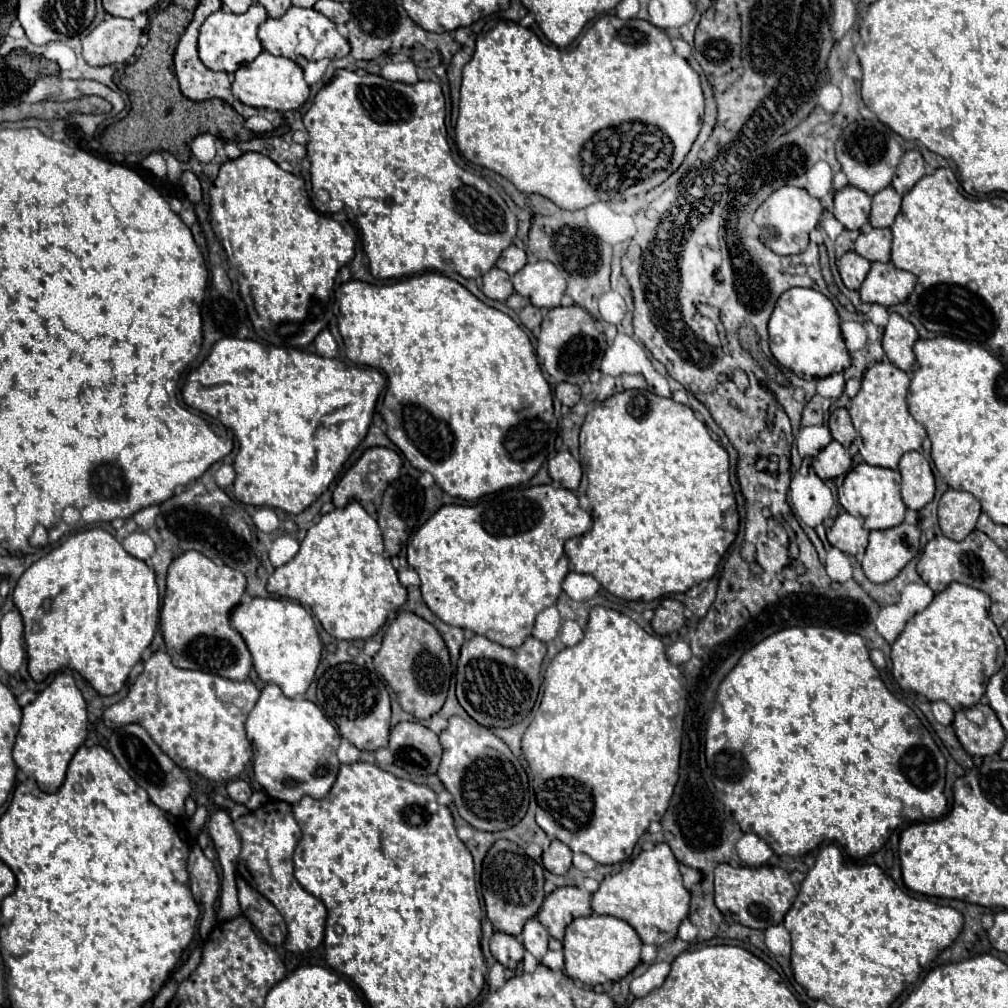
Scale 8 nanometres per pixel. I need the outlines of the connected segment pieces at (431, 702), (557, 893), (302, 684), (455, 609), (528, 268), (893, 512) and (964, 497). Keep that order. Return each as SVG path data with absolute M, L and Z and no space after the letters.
M399 611L383 637L383 647L373 657L373 665L397 693L403 711L417 719L429 719L443 707L451 681L449 651L437 629L419 615Z
M559 887L553 893L549 893L537 913L537 919L541 925L549 931L551 937L563 939L565 927L575 917L587 917L591 915L591 893L579 887Z
M253 597L249 603L241 603L233 609L231 627L245 639L261 681L279 685L285 697L297 697L307 691L321 659L321 641L309 611L291 599Z
M537 485L537 487L525 487L525 489L505 489L499 491L491 497L485 497L481 501L477 501L475 505L445 505L441 507L437 513L433 513L425 525L413 535L413 539L407 543L407 561L409 565L419 573L421 577L421 595L425 605L447 625L455 625L461 629L471 629L477 635L483 635L503 647L521 647L525 643L525 639L531 635L533 625L535 625L535 617L539 611L551 607L559 593L561 593L561 583L565 579L565 575L569 573L569 559L565 555L565 541L575 537L575 535L583 535L591 529L591 515L587 511L583 511L579 507L579 501L575 497L575 493L571 493L569 489L563 489L559 485Z
M551 261L527 263L511 277L511 281L519 295L527 297L531 305L541 309L557 307L567 287L565 271L557 269Z
M859 463L853 471L847 473L842 485L838 488L839 504L853 517L863 519L865 529L889 529L903 523L903 515L907 511L901 491L899 491L899 473L893 469L873 467L867 463Z
M949 489L943 493L938 504L937 518L945 537L953 541L965 539L977 523L981 513L981 503L967 491Z

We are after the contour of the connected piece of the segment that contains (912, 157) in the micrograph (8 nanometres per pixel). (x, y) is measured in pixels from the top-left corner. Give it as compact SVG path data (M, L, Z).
M907 151L897 165L897 173L893 175L893 189L897 193L907 193L923 175L925 175L925 161L919 151Z

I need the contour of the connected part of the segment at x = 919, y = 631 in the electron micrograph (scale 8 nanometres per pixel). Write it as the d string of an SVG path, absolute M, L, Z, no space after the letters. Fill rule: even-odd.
M951 583L935 595L931 605L907 621L891 645L893 677L905 691L925 695L929 701L945 701L953 711L979 703L987 679L1005 663L1005 641L991 615L991 599L963 583Z

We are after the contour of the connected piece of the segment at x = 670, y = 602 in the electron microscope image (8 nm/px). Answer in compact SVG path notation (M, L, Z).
M663 599L651 619L653 631L657 635L667 635L671 631L679 631L683 625L685 625L683 605L677 599Z

